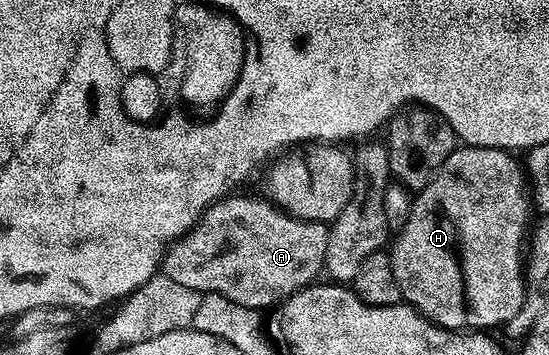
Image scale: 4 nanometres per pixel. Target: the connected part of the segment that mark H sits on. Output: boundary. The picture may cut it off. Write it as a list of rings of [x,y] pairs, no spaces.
[[[465,145],[457,148],[449,158],[441,164],[437,174],[435,174],[425,188],[420,190],[413,197],[413,206],[407,215],[405,225],[402,229],[396,230],[393,241],[393,249],[388,250],[389,263],[393,268],[395,283],[399,287],[402,298],[412,305],[422,317],[432,321],[434,325],[441,326],[442,329],[456,329],[465,331],[472,327],[477,331],[493,331],[496,325],[508,326],[509,320],[516,317],[517,313],[525,306],[525,275],[523,272],[523,250],[527,245],[527,234],[531,229],[529,221],[529,209],[531,213],[531,189],[527,184],[527,174],[522,162],[517,161],[512,152],[503,149],[488,149],[487,147],[475,147]]]

